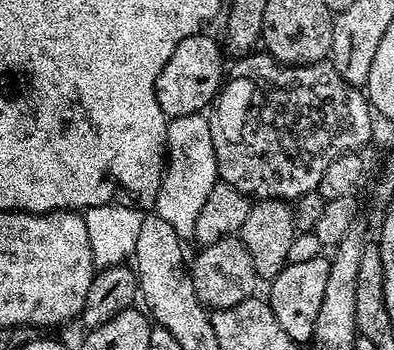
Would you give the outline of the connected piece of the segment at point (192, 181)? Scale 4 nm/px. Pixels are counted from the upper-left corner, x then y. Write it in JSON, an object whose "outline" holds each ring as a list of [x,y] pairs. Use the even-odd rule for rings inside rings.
{"outline":[[[202,114],[172,118],[167,126],[166,158],[154,208],[156,214],[171,223],[181,237],[189,237],[194,234],[197,215],[208,201],[209,191],[218,182],[210,120]]]}

